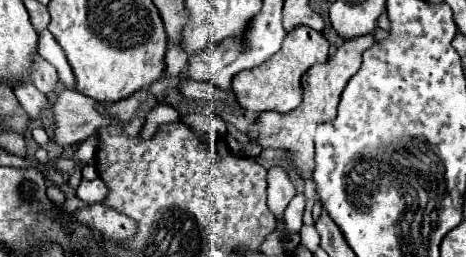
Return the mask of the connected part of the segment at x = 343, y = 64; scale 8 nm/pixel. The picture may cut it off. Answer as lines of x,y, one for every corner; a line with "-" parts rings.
364,35
358,39
346,41
336,55
328,59
324,65
312,67
304,77
302,77
302,87
304,87
304,99
302,103
290,111
290,113
276,113
276,111
266,111
256,117
256,121
246,129
246,135
250,141
258,143
262,151
266,149
282,149
286,153
286,163
294,167
294,171
302,177
308,179
314,171
314,133
320,123
332,121
336,117
336,107
340,103
340,95
350,81
352,75
358,73
360,63
362,63
362,53
372,47
374,39
372,35

